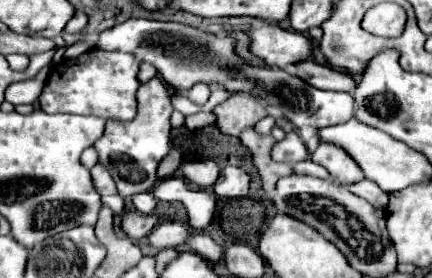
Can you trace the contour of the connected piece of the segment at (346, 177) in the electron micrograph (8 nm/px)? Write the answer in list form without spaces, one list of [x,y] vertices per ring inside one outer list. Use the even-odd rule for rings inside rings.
[[[322,141],[320,147],[312,153],[312,161],[326,167],[338,185],[356,183],[364,177],[358,163],[342,147],[338,147],[334,143]]]

